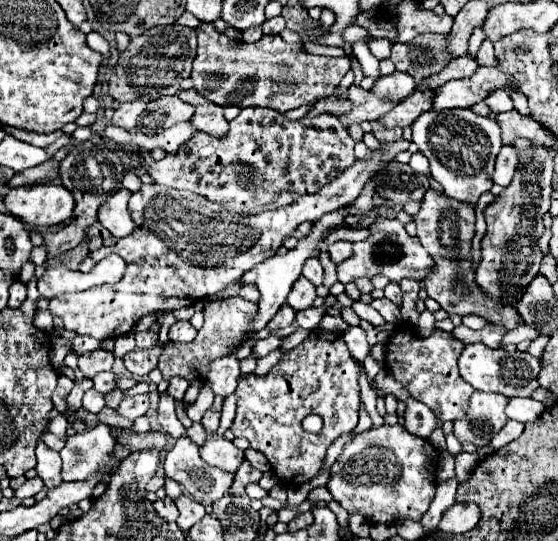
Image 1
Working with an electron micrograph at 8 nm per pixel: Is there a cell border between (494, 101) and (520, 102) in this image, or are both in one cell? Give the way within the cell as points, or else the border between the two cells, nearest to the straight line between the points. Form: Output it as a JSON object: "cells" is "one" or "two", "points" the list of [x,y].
{"cells":"two","points":[[506,90],[510,94],[510,97],[514,102],[515,110]]}

